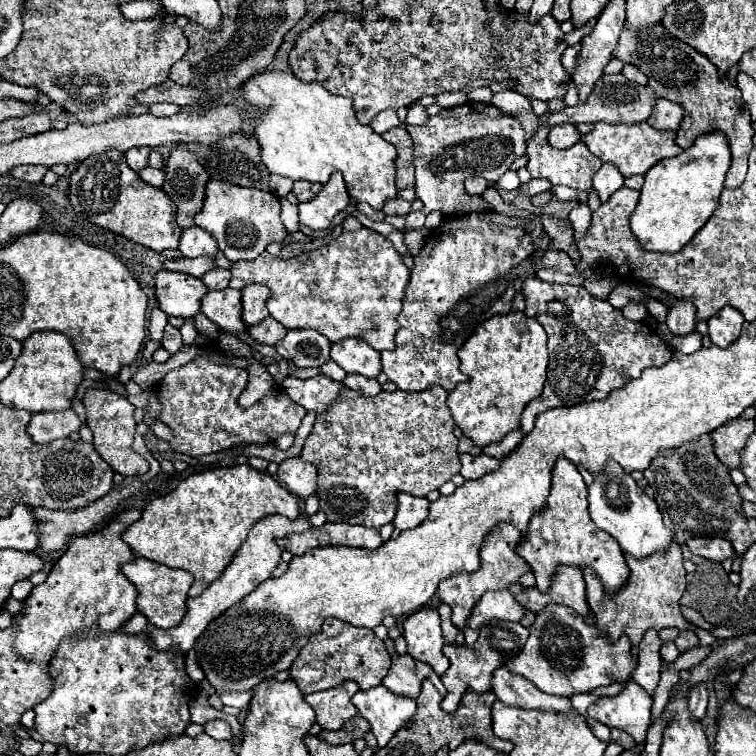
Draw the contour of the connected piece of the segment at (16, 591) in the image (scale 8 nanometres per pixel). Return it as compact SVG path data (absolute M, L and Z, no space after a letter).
M23 580L23 582L17 582L15 586L13 586L13 590L11 590L11 596L15 598L15 600L23 600L23 598L27 598L29 596L29 592L31 592L31 588L33 588L33 584L29 582L29 580Z

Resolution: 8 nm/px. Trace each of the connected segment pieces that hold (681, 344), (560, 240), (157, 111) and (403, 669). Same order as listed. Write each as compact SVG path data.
M695 330L687 336L673 336L671 340L671 348L675 352L681 352L681 354L693 354L701 348L701 334Z
M540 214L540 216L544 230L552 240L549 249L564 250L574 264L577 264L580 261L580 255L574 244L573 228L569 220L553 218L546 214Z
M155 103L150 105L149 113L157 117L169 117L181 112L181 106L171 103Z
M409 654L393 658L393 664L389 668L389 674L383 678L383 684L397 696L405 698L417 698L421 692L421 682L431 680L433 686L439 690L441 696L445 696L445 686L441 684L441 678L433 672L429 664L413 660Z

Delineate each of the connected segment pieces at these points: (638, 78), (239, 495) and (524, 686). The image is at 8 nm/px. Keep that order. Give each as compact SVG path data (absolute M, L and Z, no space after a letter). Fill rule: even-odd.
M625 64L625 68L621 70L621 74L623 76L627 76L629 80L633 80L633 82L637 82L637 84L643 84L643 86L647 86L647 76L639 70L639 68L635 68L633 64Z
M247 464L209 468L191 474L167 496L151 500L141 518L121 538L141 558L191 572L195 582L189 596L195 598L233 562L253 524L269 514L281 514L289 520L299 518L297 496L279 486L267 472L253 470Z
M499 668L493 674L493 692L503 704L513 708L527 708L527 710L541 710L541 712L573 710L569 698L549 696L545 692L539 692L529 680L511 674L507 668Z

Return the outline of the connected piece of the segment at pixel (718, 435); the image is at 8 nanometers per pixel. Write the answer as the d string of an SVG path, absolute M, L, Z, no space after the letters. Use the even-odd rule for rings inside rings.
M731 420L729 424L723 424L723 428L711 432L711 438L715 442L715 454L723 464L727 464L729 470L741 466L739 452L745 448L745 442L751 434L753 420Z

